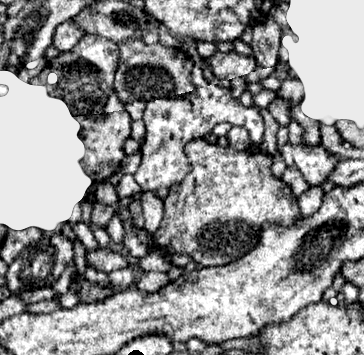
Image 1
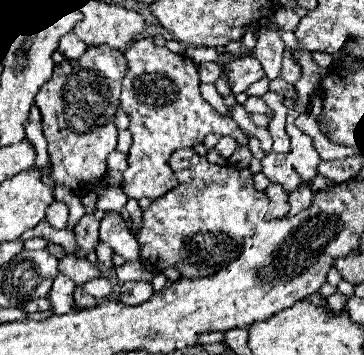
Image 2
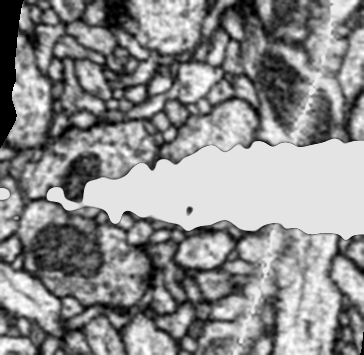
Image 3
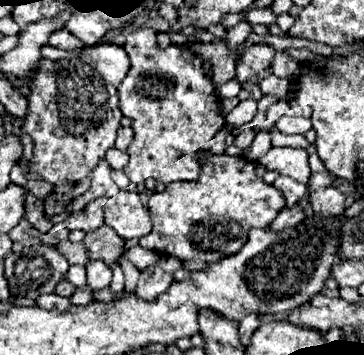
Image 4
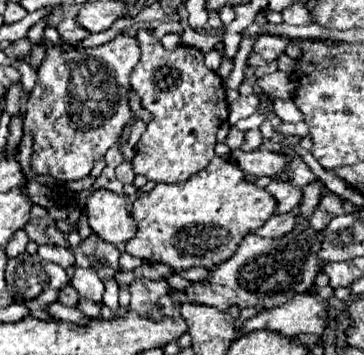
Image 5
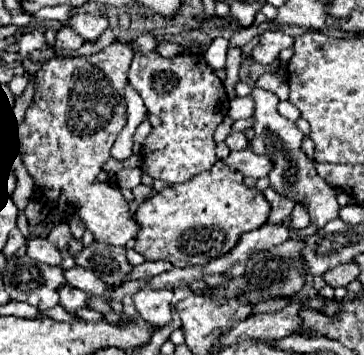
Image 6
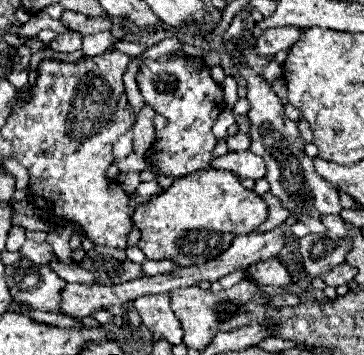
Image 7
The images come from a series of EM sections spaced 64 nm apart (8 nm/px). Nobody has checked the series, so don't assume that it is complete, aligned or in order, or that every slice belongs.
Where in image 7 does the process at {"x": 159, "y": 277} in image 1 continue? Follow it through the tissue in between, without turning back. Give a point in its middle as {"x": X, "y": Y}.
{"x": 155, "y": 311}

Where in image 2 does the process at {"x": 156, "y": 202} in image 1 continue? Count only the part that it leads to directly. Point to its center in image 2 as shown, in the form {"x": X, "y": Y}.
{"x": 132, "y": 207}

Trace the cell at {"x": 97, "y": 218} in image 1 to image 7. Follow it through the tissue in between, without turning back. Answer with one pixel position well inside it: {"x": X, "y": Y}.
{"x": 109, "y": 266}

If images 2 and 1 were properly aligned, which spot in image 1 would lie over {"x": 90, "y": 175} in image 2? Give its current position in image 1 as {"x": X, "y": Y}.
{"x": 106, "y": 164}

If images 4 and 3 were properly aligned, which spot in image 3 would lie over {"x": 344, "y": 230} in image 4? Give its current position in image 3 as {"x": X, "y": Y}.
{"x": 271, "y": 47}

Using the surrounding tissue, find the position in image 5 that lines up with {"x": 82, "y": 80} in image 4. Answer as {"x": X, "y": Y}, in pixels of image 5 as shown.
{"x": 93, "y": 71}

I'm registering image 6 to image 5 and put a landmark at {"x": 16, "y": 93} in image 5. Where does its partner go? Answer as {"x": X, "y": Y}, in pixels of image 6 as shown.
{"x": 19, "y": 96}

